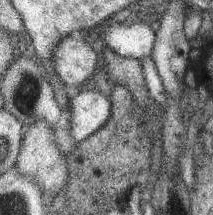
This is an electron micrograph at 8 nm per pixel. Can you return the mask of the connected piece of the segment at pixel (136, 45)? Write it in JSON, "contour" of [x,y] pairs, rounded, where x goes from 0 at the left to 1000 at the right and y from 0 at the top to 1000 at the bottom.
{"contour":[[[620,93],[540,107],[479,149],[469,205],[502,214],[587,270],[671,270],[709,251],[732,158],[700,107],[629,107]]]}

